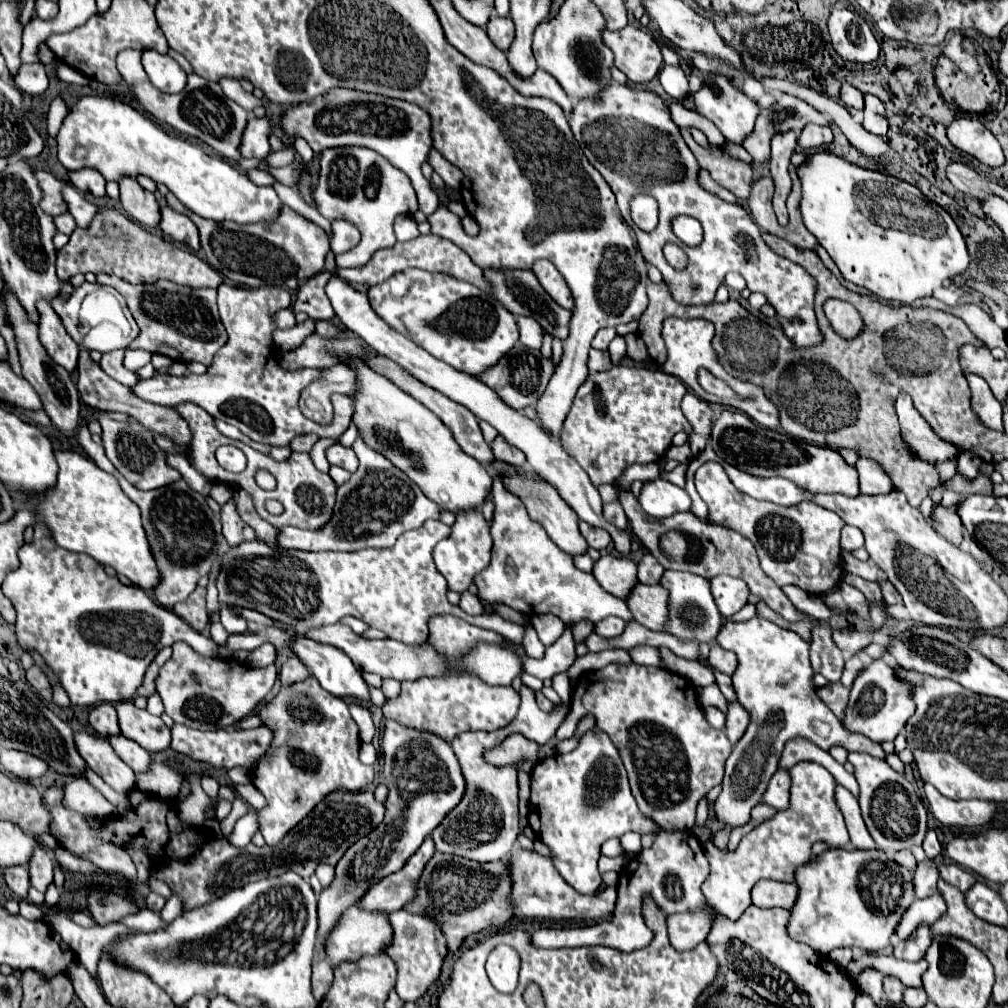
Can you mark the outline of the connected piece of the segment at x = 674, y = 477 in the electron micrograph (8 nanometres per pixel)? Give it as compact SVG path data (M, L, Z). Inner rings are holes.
M679 464L675 469L673 469L673 472L669 472L669 474L667 474L667 480L669 480L669 482L673 482L675 486L685 488L687 468L688 464Z

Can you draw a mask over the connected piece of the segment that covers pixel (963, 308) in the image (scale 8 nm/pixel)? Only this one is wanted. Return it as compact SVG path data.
M929 298L929 300L921 300L919 306L925 306L925 308L933 308L933 310L941 310L941 312L949 312L957 318L961 318L969 330L983 342L987 344L989 348L995 348L995 346L1001 346L1001 348L1007 348L1007 334L1003 328L999 328L995 324L995 320L983 312L979 306L975 304L959 304L959 306L947 306L935 298Z

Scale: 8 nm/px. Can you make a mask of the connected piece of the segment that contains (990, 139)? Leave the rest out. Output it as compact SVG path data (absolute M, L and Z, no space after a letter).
M957 118L947 128L949 140L963 152L975 156L979 162L995 168L1005 162L999 140L977 120L977 118Z

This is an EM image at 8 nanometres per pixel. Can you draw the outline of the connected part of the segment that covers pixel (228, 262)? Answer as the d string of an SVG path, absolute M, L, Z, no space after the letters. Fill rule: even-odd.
M171 192L165 196L167 204L185 214L195 222L201 234L201 248L207 256L207 262L221 272L227 280L235 284L245 284L251 288L259 286L285 286L285 280L289 276L295 276L297 280L309 280L317 272L325 268L325 256L329 252L327 246L327 234L321 226L307 220L299 212L291 210L289 206L283 206L281 216L273 224L247 224L239 226L233 222L211 222L203 220L201 216L189 212ZM283 252L287 254L287 266L283 266Z

